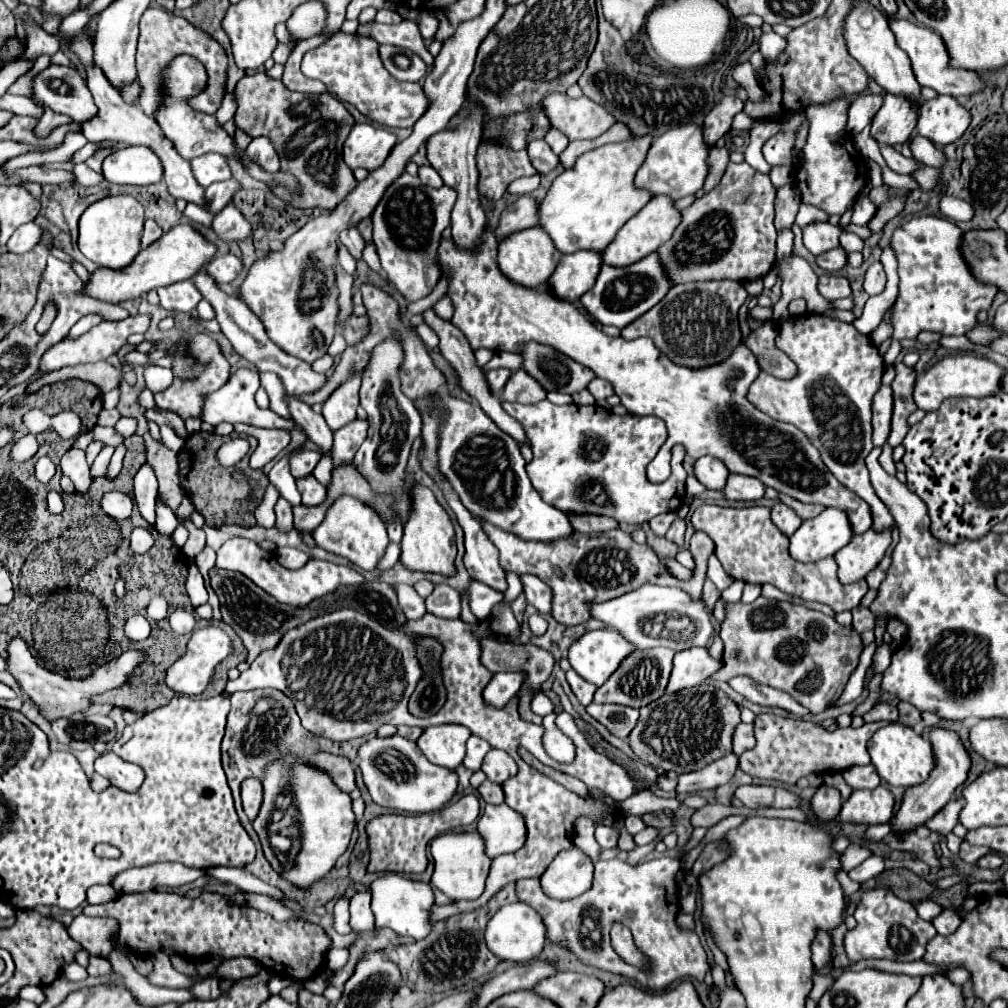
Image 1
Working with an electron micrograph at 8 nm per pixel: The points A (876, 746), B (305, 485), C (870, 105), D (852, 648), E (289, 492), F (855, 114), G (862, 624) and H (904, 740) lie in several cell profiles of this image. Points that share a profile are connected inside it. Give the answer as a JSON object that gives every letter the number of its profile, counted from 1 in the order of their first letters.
{"A":1,"B":2,"C":3,"D":4,"E":5,"F":3,"G":6,"H":1}

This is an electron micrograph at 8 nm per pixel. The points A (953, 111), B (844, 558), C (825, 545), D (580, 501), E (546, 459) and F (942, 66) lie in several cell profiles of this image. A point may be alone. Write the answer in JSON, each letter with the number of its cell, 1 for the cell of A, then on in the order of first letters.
{"A":1,"B":2,"C":3,"D":4,"E":4,"F":5}

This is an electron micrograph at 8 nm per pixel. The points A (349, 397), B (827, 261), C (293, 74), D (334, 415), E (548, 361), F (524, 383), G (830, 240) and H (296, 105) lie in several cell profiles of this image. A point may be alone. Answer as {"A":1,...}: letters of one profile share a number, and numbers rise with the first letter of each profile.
{"A":1,"B":2,"C":3,"D":1,"E":4,"F":5,"G":6,"H":7}

